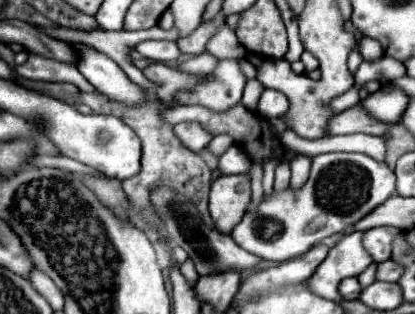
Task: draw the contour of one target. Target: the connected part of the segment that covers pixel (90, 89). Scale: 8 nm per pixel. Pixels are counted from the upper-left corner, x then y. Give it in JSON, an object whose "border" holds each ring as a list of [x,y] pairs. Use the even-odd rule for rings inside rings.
{"border":[[[30,55],[30,59],[24,65],[16,67],[16,73],[26,79],[38,79],[38,81],[68,81],[80,87],[80,91],[84,93],[96,93],[94,85],[90,85],[74,65],[50,61],[38,55]]]}

